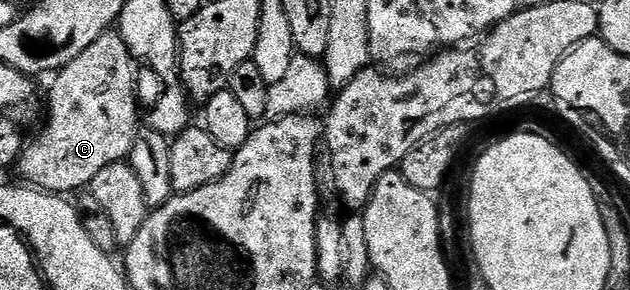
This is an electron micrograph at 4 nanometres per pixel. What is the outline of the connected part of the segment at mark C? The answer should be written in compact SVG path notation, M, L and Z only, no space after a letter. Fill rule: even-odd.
M107 32L89 48L84 48L72 64L53 75L46 127L35 142L25 143L16 163L23 183L66 196L69 190L89 187L100 168L129 159L140 129L134 65L136 59L124 44L122 35Z

